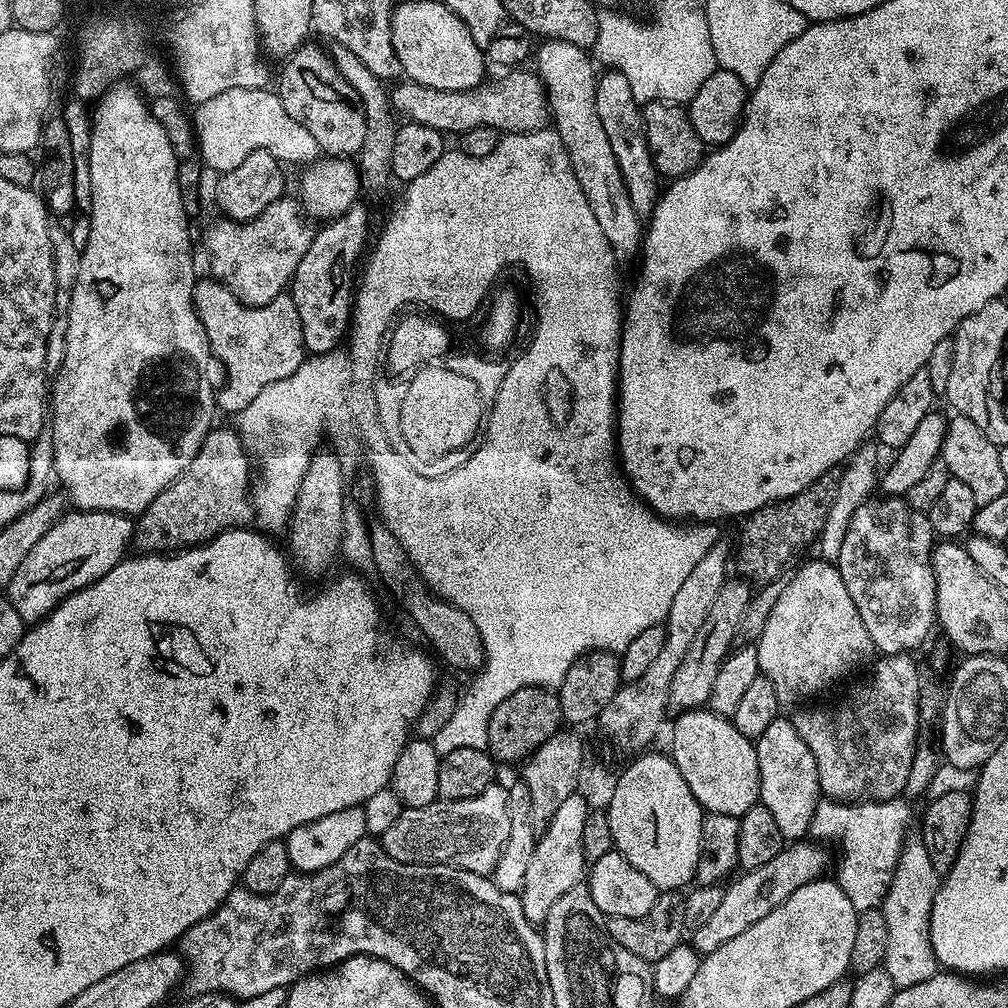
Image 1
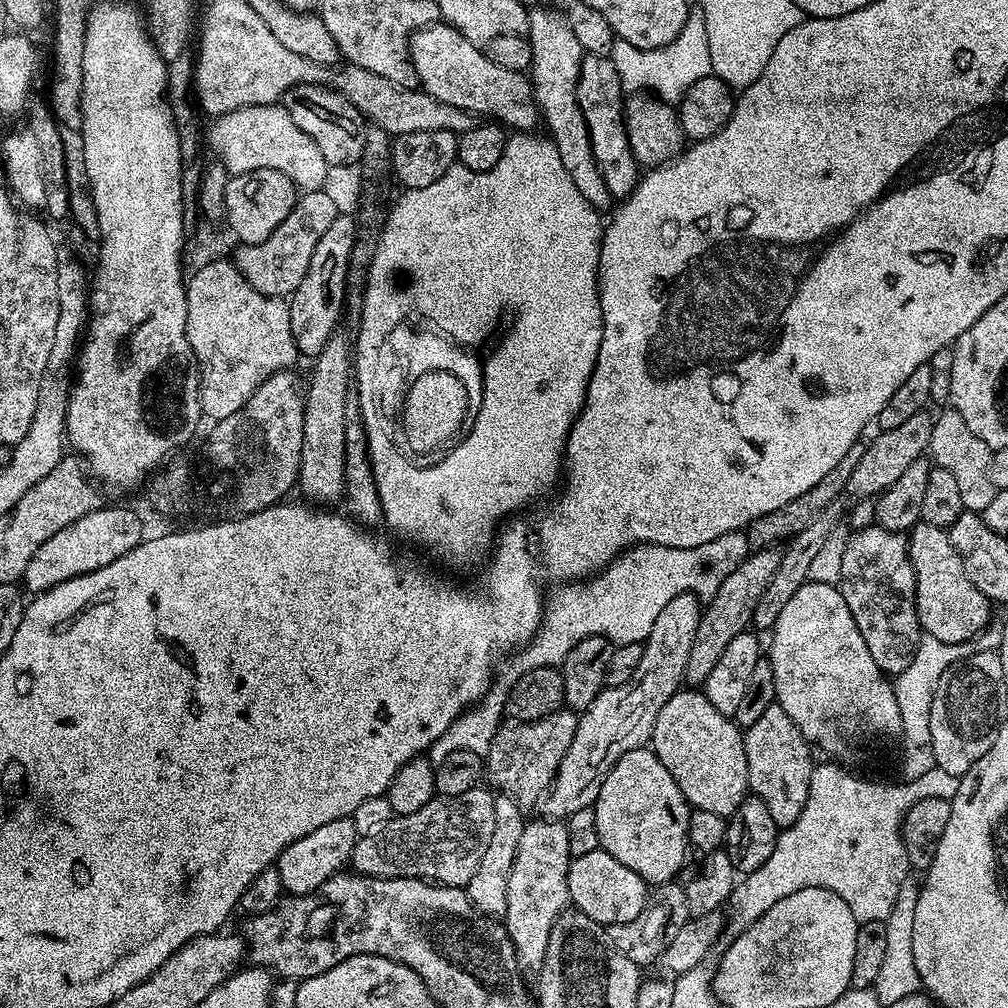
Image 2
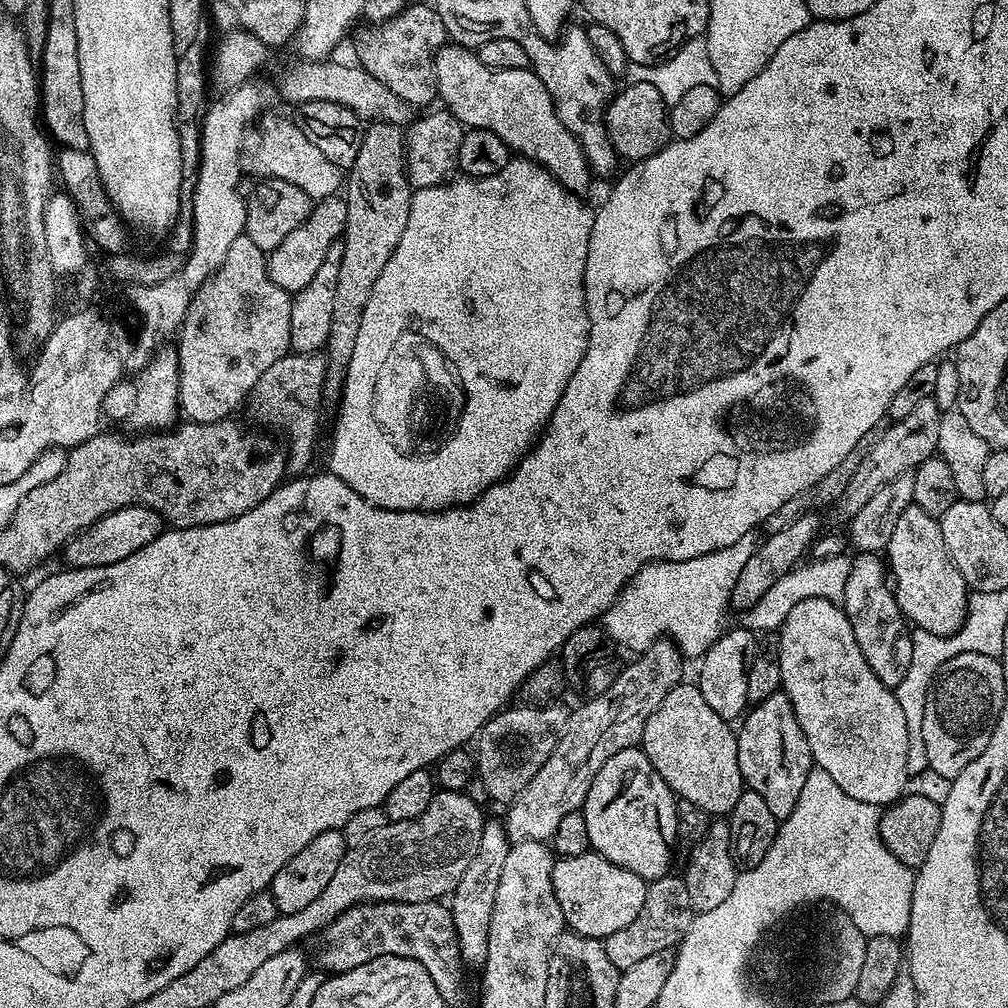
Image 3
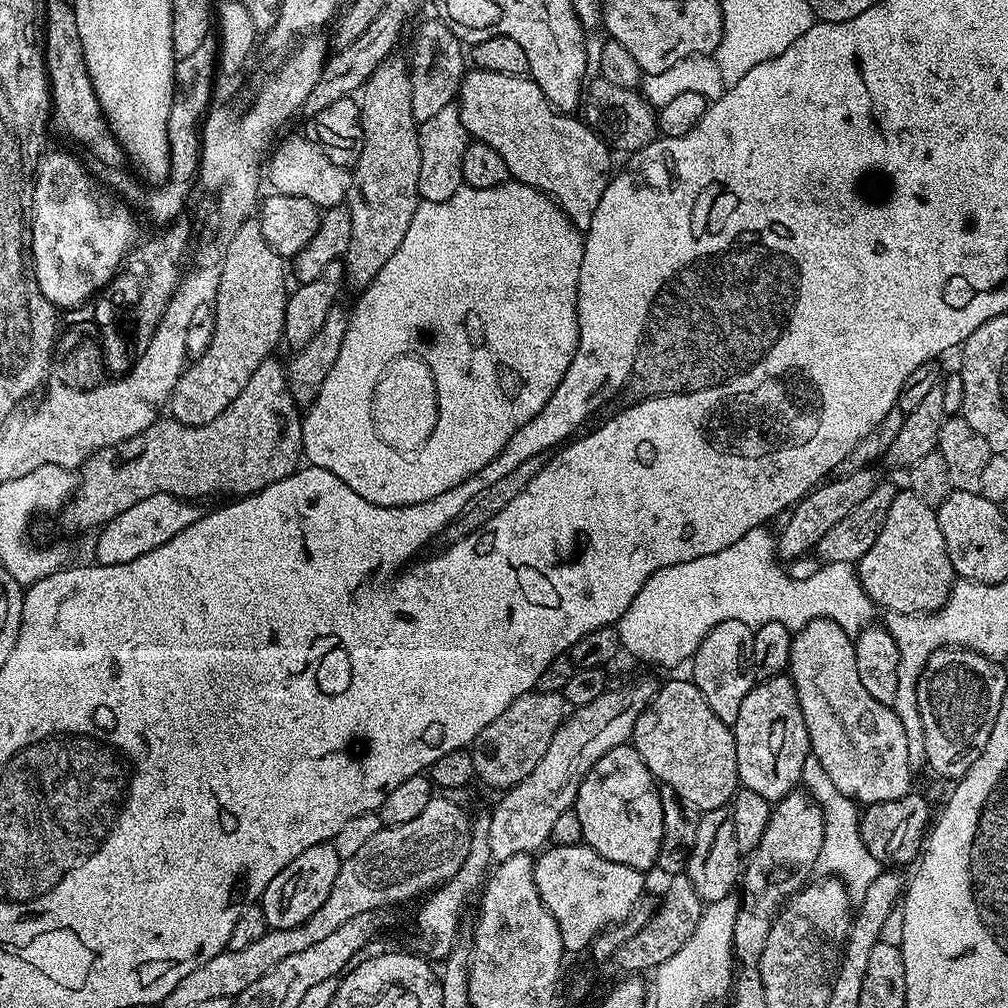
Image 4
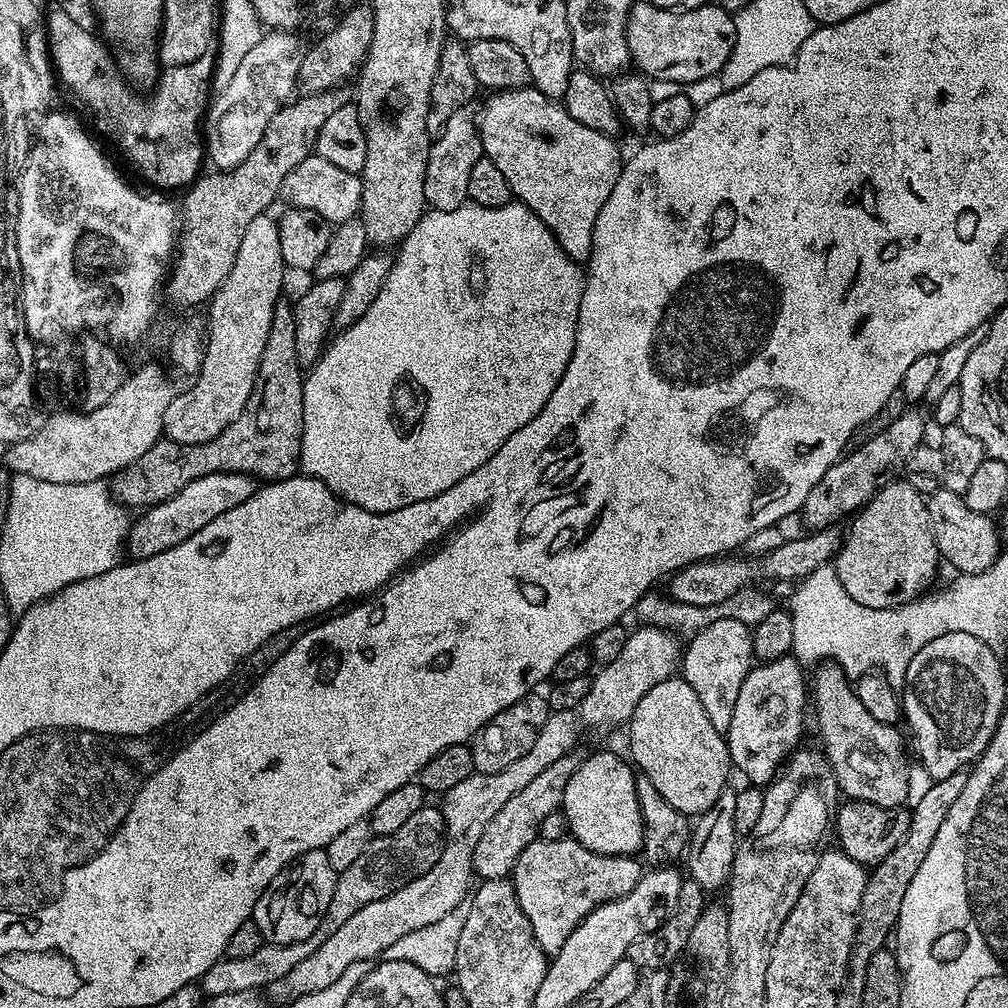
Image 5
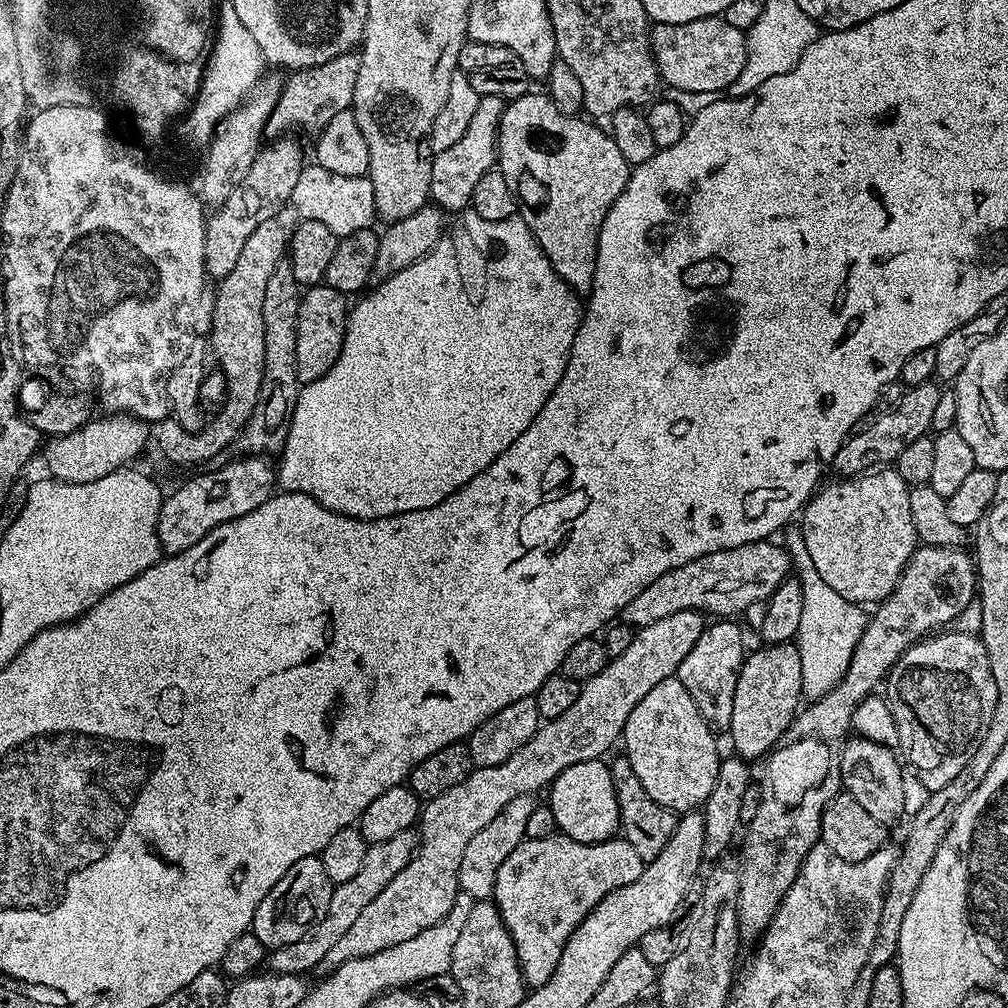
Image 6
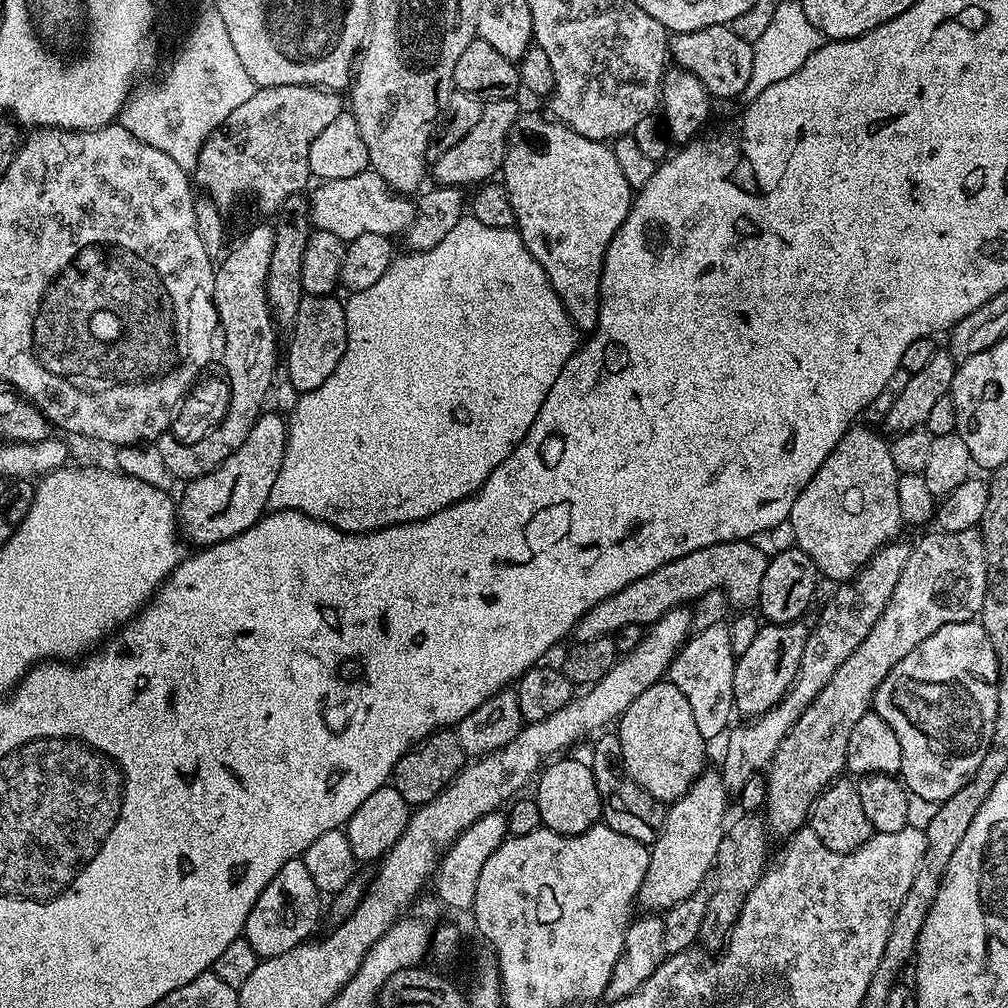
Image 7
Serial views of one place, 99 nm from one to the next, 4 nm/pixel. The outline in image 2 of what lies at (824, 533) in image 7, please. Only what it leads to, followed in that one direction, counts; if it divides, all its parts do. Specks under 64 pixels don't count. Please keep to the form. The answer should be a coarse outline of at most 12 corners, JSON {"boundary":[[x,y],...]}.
{"boundary":[[947,531],[908,536],[921,629],[975,640],[994,608]]}

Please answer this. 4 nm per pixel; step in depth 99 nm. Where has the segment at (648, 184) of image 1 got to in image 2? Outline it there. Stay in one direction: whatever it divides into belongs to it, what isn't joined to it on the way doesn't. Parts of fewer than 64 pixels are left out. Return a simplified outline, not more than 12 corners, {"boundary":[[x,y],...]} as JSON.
{"boundary":[[585,55],[576,93],[613,201],[642,175],[614,62]]}

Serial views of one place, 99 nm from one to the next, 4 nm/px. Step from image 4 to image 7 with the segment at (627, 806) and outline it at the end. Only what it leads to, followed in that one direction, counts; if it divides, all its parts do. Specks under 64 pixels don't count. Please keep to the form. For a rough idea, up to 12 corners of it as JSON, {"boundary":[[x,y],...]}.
{"boundary":[[553,759],[534,799],[543,827],[577,836],[601,819],[585,761]]}

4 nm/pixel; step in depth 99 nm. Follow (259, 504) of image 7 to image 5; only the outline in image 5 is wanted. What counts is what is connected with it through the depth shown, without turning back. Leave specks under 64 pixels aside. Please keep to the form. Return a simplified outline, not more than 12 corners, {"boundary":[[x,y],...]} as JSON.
{"boundary":[[206,474],[143,509],[126,541],[145,560],[242,506],[253,477]]}

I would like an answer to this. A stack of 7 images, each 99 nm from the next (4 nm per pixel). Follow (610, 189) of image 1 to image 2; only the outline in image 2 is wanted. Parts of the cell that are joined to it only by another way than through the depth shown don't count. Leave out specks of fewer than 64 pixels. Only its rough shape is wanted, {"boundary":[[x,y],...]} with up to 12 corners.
{"boundary":[[559,11],[527,38],[539,119],[586,202],[613,199],[576,93],[586,53]]}

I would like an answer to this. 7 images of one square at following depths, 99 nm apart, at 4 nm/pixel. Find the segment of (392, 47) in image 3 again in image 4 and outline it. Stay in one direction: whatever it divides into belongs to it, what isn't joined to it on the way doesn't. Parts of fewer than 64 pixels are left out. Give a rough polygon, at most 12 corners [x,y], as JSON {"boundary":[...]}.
{"boundary":[[431,18],[416,32],[410,110],[417,125],[459,97],[466,48]]}

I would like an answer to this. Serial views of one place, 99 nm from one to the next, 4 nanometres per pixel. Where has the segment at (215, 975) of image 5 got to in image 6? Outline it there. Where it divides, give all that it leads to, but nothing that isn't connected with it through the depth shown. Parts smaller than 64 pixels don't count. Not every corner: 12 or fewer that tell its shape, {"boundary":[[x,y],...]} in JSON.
{"boundary":[[412,830],[369,844],[350,882],[298,942],[267,953],[267,971],[311,973],[366,902],[416,855]]}

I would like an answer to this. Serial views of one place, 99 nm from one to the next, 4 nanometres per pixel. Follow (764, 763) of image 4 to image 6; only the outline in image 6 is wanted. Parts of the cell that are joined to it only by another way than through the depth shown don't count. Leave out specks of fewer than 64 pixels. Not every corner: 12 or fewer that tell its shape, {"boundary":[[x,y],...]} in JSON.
{"boundary":[[795,643],[749,651],[728,727],[735,755],[767,757],[796,719]]}

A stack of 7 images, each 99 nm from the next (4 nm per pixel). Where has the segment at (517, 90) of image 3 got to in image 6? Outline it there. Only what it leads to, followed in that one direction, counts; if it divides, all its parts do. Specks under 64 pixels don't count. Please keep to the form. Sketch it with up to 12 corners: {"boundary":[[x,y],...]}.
{"boundary":[[529,90],[498,171],[550,266],[592,290],[630,165],[611,135]]}

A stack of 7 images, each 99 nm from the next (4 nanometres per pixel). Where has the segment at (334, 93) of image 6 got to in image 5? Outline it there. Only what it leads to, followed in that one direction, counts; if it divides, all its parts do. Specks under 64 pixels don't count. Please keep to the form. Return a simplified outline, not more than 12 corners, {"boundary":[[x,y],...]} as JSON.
{"boundary":[[356,2],[304,52],[299,87],[330,92],[351,81],[374,34]]}

